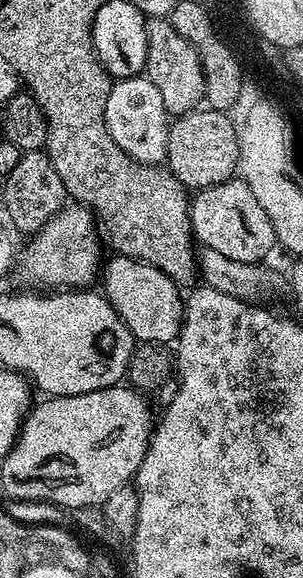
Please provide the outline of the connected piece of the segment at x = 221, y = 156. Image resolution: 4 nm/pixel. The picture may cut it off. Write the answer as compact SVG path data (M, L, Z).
M196 110L170 121L166 167L189 190L221 186L232 179L238 166L238 140L227 112Z

